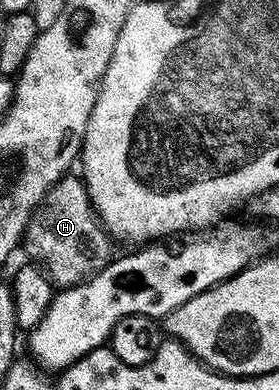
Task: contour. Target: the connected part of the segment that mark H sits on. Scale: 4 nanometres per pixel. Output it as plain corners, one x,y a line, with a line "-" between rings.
71,172
64,174
63,178
48,188
43,201
31,213
31,219
21,239
22,245
24,247
27,245
27,254
31,257
28,259
42,267
47,277
59,288
76,286
84,282
86,278
92,278
98,270
105,268
113,258
113,253
111,254
113,239
107,233
103,223
99,221
99,215
92,209
91,198
87,195
87,186
82,177
75,175
74,178
73,175
74,173

